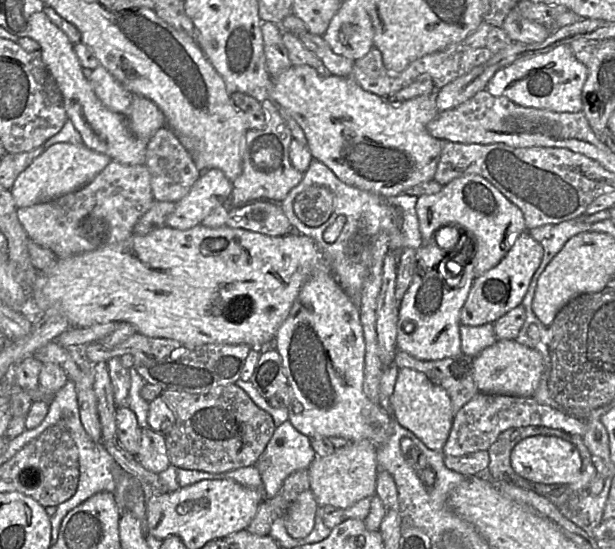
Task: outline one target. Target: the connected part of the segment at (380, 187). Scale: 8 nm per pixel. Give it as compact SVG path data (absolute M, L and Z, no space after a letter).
M292 65L280 72L278 75L272 77L269 97L282 110L284 117L292 117L303 129L306 136L306 145L310 149L314 159L317 159L324 163L345 184L363 191L377 194L383 198L389 198L404 194L408 189L415 185L423 182L433 181L440 159L443 142L450 142L433 137L427 130L428 123L432 121L439 113L439 110L436 106L436 91L427 95L422 95L407 100L399 105L392 105L387 102L385 98L365 91L350 77L339 77L335 75L323 76L310 66Z

